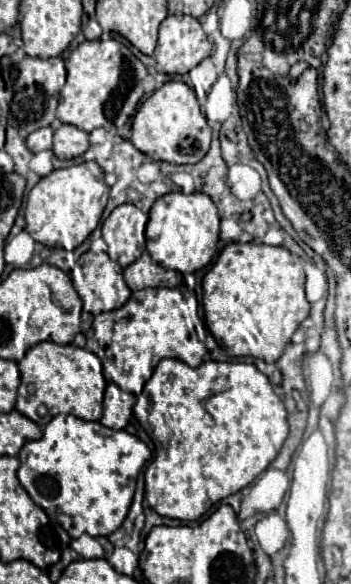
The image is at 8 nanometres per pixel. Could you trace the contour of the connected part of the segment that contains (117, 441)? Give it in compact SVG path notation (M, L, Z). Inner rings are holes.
M56 415L46 425L42 439L28 441L18 459L18 479L32 501L76 539L82 533L110 535L122 525L138 473L150 459L150 449L126 431L114 431L98 421L84 421L74 415Z

